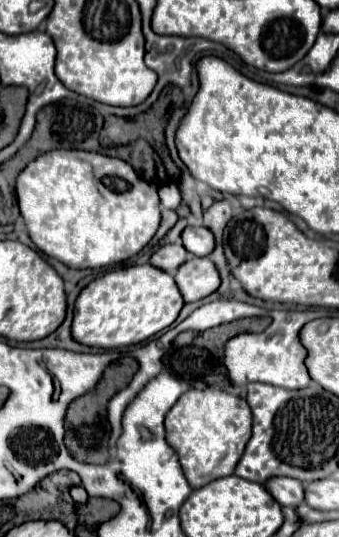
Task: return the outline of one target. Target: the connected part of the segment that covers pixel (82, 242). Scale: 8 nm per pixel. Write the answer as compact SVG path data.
M50 150L50 152L42 154L42 156L38 156L36 160L32 160L18 174L18 178L16 178L16 198L18 198L18 208L20 208L20 214L24 218L24 224L28 228L28 234L30 234L32 242L46 256L56 258L56 260L60 260L62 264L66 264L70 268L102 268L102 266L124 262L124 260L136 256L150 242L150 238L156 234L158 224L160 224L160 200L158 200L156 186L150 184L150 182L146 182L144 178L140 178L128 162L124 162L120 158L110 158L110 156L104 156L104 154L96 154L96 152L80 152L80 156L74 156L68 150Z

